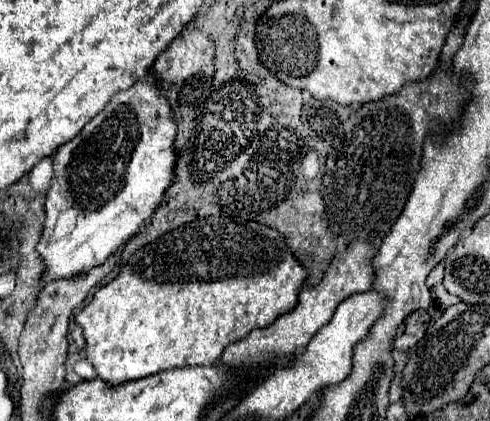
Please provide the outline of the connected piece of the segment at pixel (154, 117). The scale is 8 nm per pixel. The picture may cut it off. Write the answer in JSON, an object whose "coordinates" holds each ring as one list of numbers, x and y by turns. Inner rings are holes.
{"coordinates":[[146,74,132,88,118,92,78,136,56,150,54,176,46,196,46,224,38,244,38,254,46,264,42,286,58,278,88,272,90,268,102,264,116,248,124,246,134,234,146,228,156,206,162,202,164,192,174,180,174,136,176,120,170,104,158,92,158,82,152,74]]}

